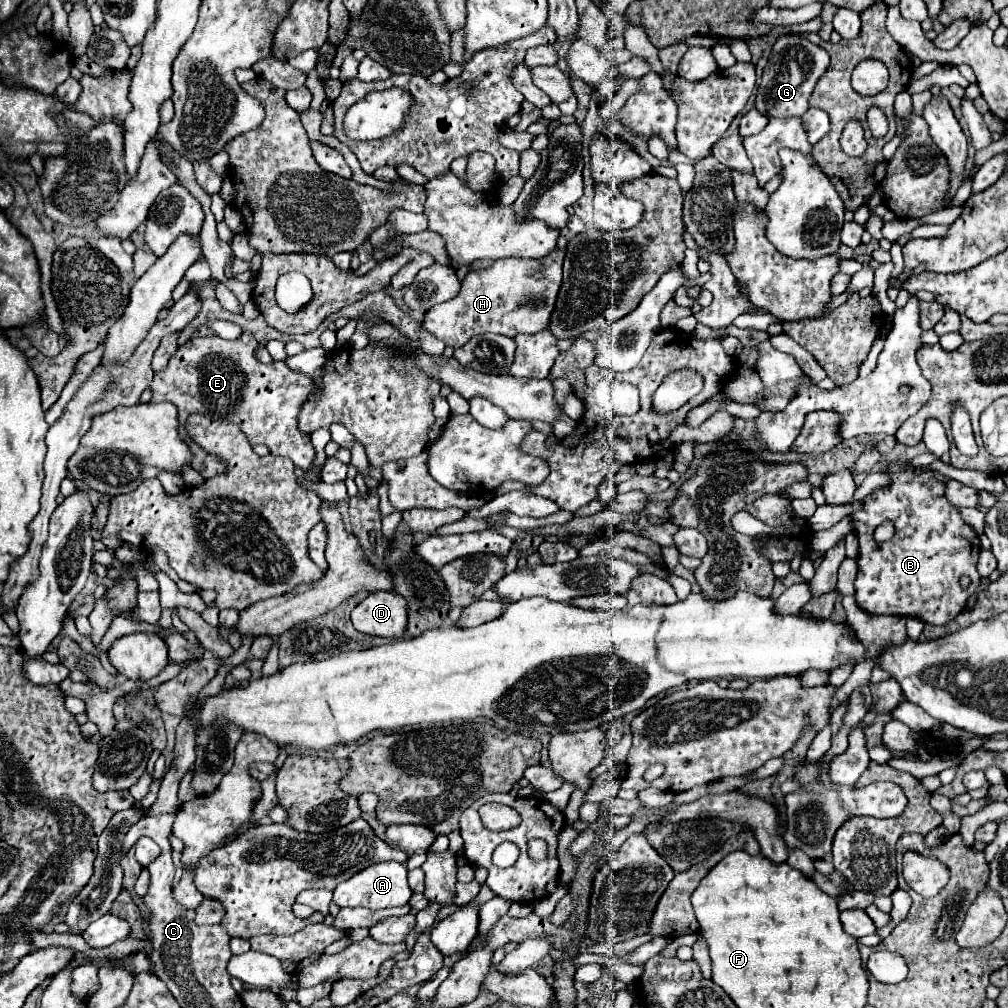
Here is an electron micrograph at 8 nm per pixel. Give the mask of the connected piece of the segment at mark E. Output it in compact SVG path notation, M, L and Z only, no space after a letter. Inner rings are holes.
M248 331L236 341L192 337L186 345L178 347L162 371L154 373L150 383L152 403L170 401L176 405L182 429L190 413L228 419L244 431L252 445L262 443L270 449L270 455L290 457L296 467L310 469L314 447L310 435L298 429L298 413L310 393L312 381L302 373L290 371L282 361L270 365L260 363L254 355L256 345L258 341Z

